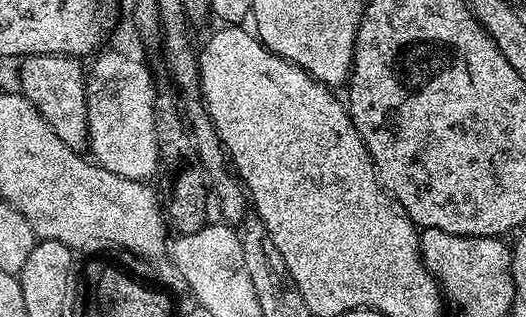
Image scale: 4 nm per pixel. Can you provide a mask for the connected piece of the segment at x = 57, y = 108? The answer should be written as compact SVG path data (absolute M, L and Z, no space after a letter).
M28 56L19 64L22 65L18 68L17 87L21 95L32 102L32 106L36 106L44 122L52 126L52 134L56 134L56 138L60 138L64 146L75 150L89 149L87 73L83 61L73 56Z

